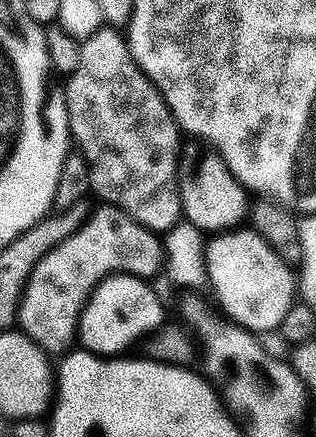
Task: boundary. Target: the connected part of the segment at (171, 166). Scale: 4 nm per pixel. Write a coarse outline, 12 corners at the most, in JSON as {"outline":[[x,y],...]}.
{"outline":[[122,30],[80,42],[67,123],[100,200],[180,222],[181,132]]}

